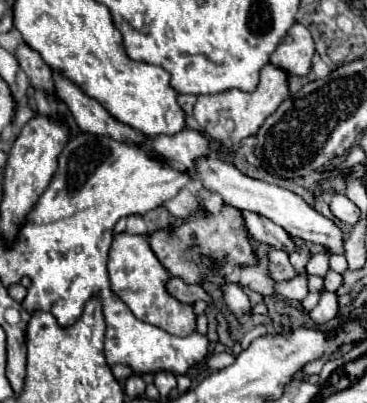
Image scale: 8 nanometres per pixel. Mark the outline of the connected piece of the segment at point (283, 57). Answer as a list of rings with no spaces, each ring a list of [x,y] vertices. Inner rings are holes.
[[[294,24],[280,40],[278,48],[270,56],[270,62],[288,74],[306,76],[310,72],[310,60],[314,56],[314,40],[306,26]]]

